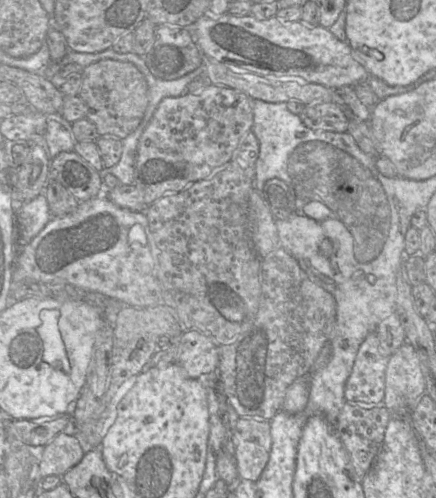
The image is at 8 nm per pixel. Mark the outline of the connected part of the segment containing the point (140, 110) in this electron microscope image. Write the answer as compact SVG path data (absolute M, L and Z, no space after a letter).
M103 59L86 66L81 70L82 84L79 97L87 107L86 118L97 129L99 136L124 139L140 124L148 105L148 87L144 75L131 62Z

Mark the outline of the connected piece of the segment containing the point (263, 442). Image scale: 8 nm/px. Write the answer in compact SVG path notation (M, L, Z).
M239 418L234 428L233 441L239 477L250 481L258 480L271 453L270 421Z

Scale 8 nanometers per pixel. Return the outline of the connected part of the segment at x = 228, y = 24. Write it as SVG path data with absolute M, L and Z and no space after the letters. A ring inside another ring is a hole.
M226 13L219 17L204 15L190 30L202 54L236 70L301 78L331 89L366 83L371 76L353 57L349 43L340 41L320 24L283 21L276 16L259 19L252 15L236 16Z

